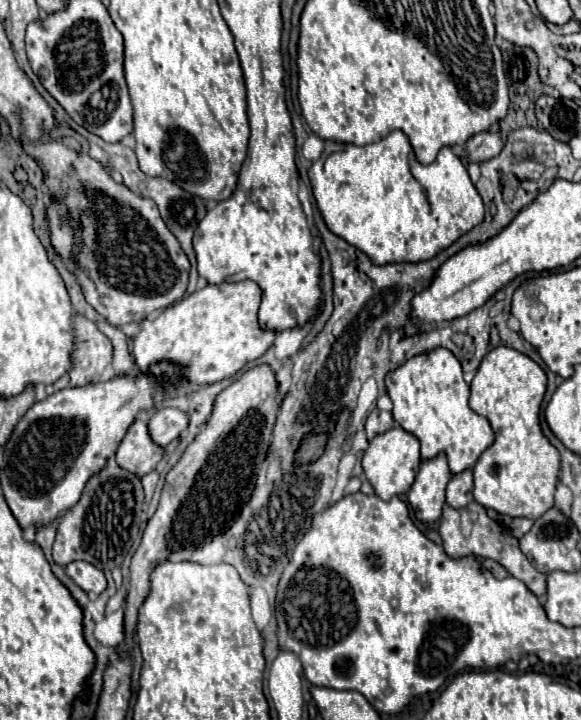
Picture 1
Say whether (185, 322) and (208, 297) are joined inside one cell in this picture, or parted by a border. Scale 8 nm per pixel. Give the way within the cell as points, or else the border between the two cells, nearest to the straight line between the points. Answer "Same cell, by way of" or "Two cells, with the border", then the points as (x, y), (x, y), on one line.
Same cell, by way of (190, 303)

